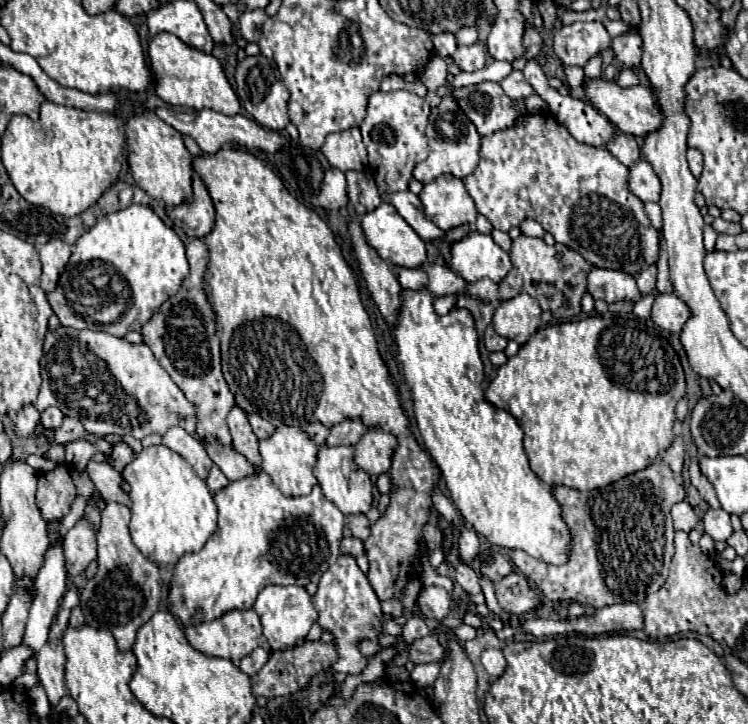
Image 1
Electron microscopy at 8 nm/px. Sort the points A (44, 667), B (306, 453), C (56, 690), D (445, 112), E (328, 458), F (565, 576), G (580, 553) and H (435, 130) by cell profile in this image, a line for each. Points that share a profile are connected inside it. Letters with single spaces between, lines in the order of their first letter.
A C
B
D H
E
F G

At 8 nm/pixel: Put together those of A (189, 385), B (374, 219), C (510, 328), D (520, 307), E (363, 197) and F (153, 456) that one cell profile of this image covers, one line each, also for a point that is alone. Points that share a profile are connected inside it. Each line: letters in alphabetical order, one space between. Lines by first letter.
A
B
C D
E
F

